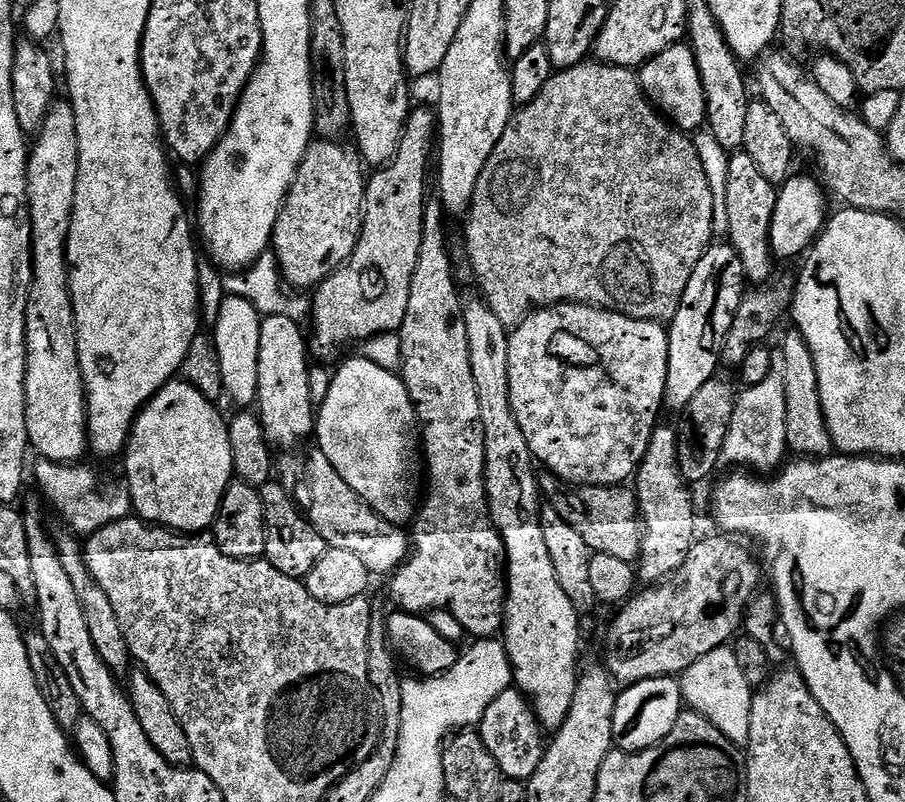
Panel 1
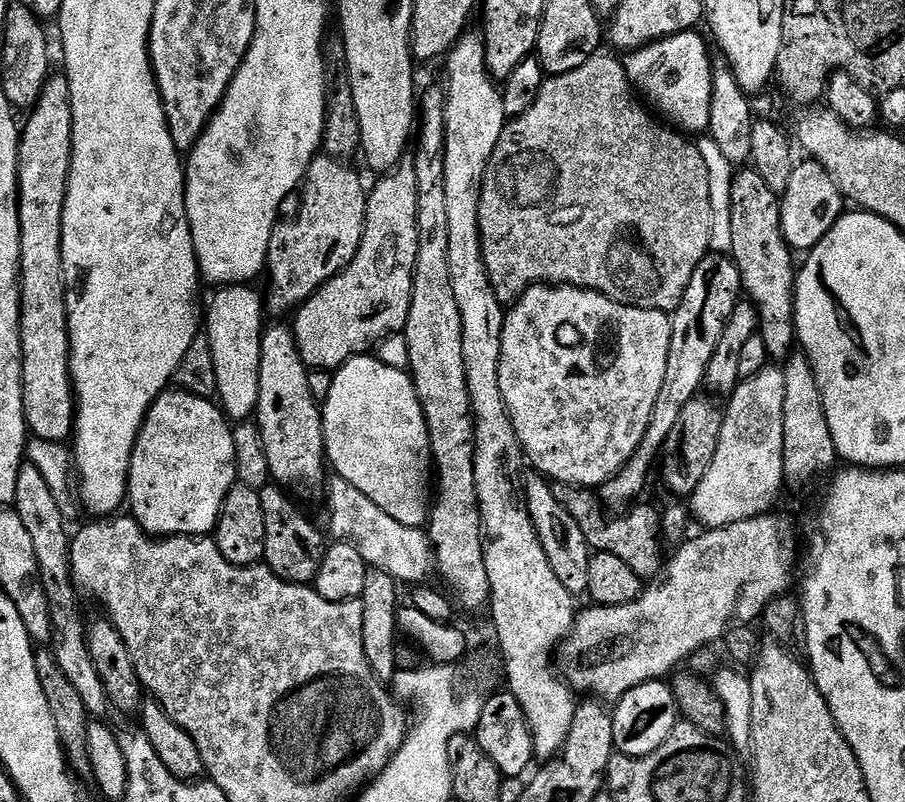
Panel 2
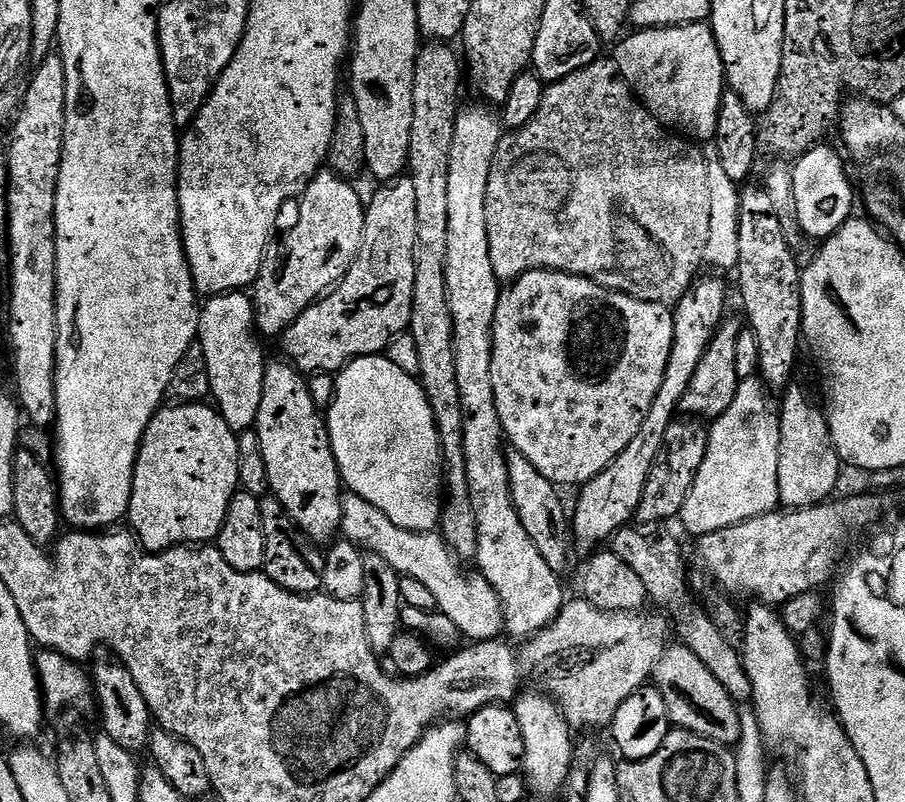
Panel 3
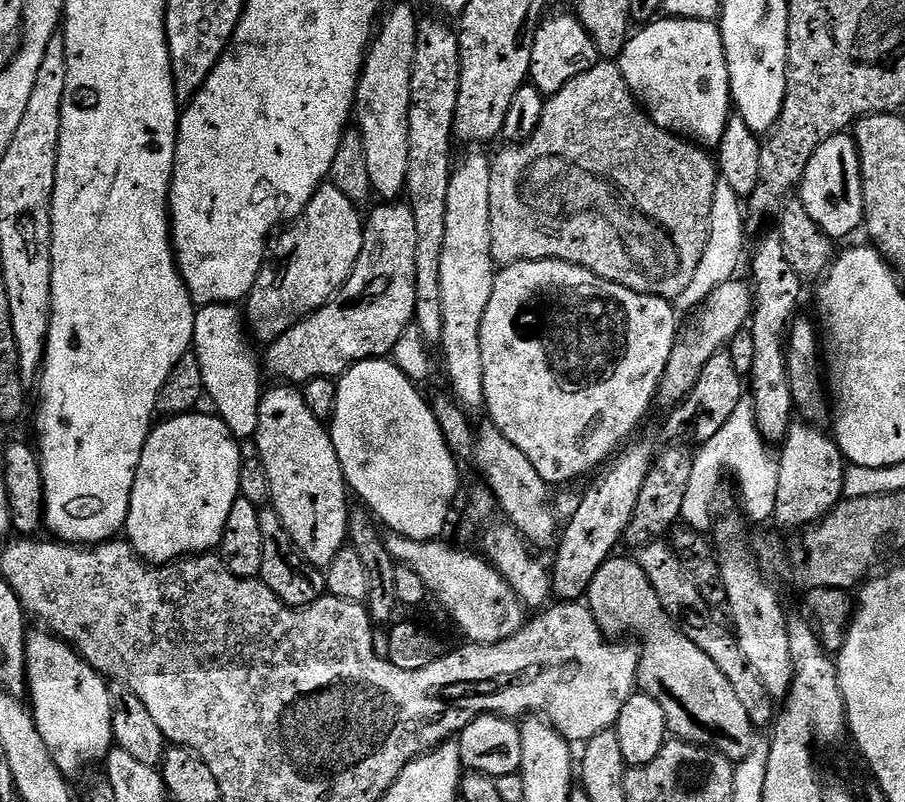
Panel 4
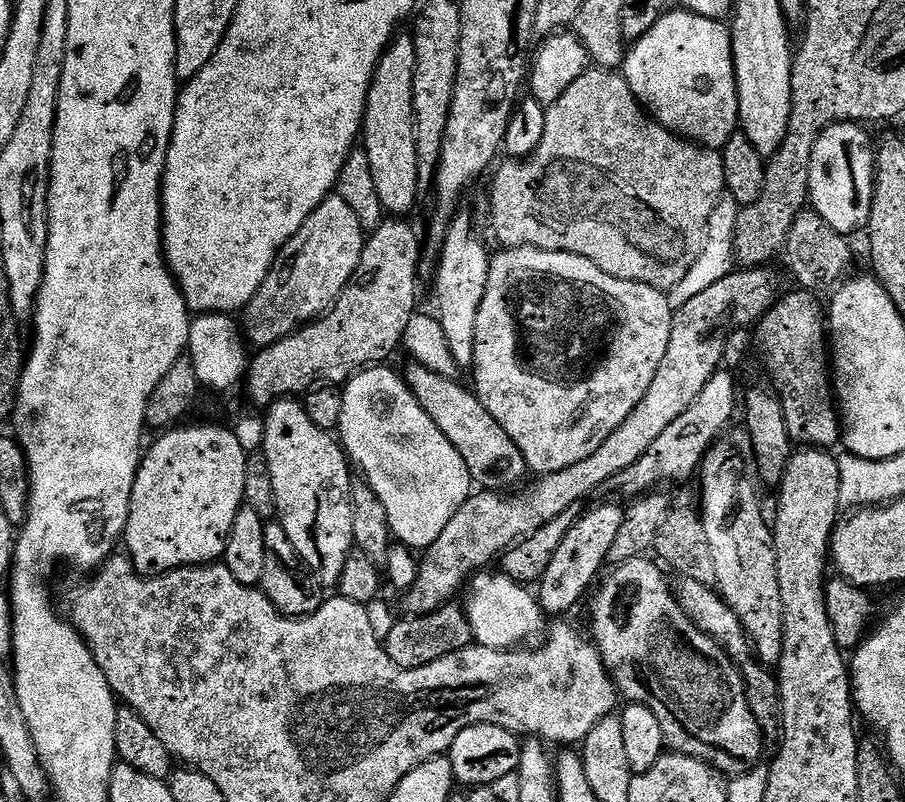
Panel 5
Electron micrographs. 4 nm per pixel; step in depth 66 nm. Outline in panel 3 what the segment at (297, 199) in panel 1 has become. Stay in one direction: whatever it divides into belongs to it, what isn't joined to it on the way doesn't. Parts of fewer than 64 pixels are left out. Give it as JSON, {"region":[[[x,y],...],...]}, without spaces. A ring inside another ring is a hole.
{"region":[[[321,170],[308,183],[306,190],[299,197],[300,213],[296,216],[296,225],[285,234],[280,249],[277,252],[275,249],[264,257],[260,273],[250,292],[256,330],[261,337],[283,337],[286,329],[294,326],[294,322],[298,322],[298,318],[311,304],[316,303],[321,296],[328,295],[343,280],[352,268],[352,263],[358,258],[364,237],[366,204],[363,199],[360,201],[360,196],[352,184],[355,183],[349,182],[334,171]]]}

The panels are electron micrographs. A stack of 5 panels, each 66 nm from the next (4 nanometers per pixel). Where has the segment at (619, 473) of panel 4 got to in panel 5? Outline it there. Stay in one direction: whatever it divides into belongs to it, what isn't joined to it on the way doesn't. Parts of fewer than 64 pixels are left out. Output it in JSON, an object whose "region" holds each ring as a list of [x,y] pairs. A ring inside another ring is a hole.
{"region":[[[600,504],[597,508],[585,511],[570,526],[566,538],[554,550],[554,558],[550,558],[550,566],[546,566],[543,576],[538,581],[538,599],[540,608],[552,618],[564,618],[568,611],[583,598],[588,587],[597,583],[601,575],[600,567],[605,567],[608,561],[610,546],[614,546],[614,537],[622,527],[624,508],[616,504]]]}

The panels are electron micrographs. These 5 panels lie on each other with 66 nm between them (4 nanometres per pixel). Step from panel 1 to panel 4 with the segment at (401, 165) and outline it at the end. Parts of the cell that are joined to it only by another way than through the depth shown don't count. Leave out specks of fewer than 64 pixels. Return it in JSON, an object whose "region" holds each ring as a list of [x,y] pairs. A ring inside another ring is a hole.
{"region":[[[384,202],[379,205],[372,213],[367,213],[366,223],[364,225],[364,245],[362,246],[362,254],[358,254],[358,262],[355,270],[350,274],[350,278],[345,282],[343,288],[328,301],[323,304],[314,314],[310,314],[302,322],[298,322],[298,326],[294,326],[290,330],[286,330],[286,334],[282,334],[282,338],[278,338],[274,343],[267,345],[268,362],[266,358],[266,372],[272,376],[277,376],[277,381],[287,382],[292,386],[303,386],[309,380],[314,378],[339,378],[344,375],[348,369],[354,365],[362,363],[364,360],[379,360],[381,358],[391,357],[394,346],[398,342],[398,338],[402,338],[402,334],[408,328],[413,327],[416,319],[416,243],[418,242],[418,234],[414,234],[414,214],[412,207],[407,202]]]}

